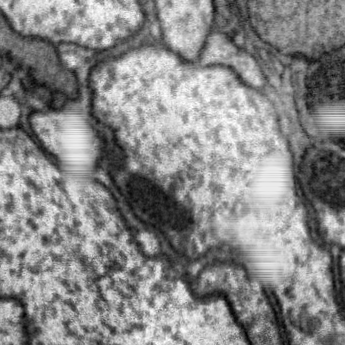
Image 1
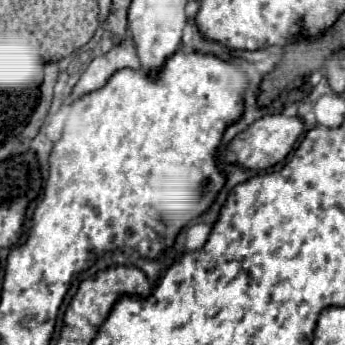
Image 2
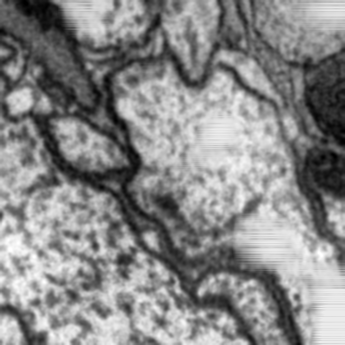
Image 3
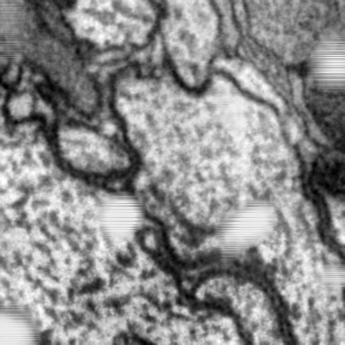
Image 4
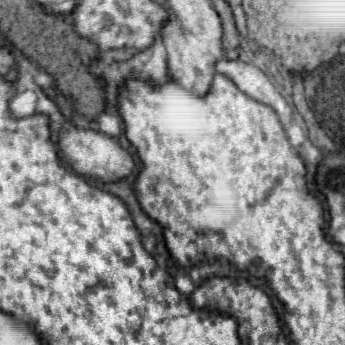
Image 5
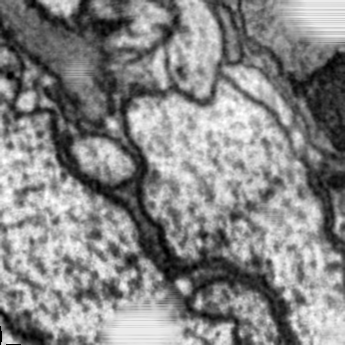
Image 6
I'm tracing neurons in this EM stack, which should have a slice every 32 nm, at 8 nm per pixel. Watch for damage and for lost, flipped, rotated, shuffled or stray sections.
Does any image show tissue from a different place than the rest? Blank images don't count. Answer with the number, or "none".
none

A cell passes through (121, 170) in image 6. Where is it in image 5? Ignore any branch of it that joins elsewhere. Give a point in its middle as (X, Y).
(94, 156)

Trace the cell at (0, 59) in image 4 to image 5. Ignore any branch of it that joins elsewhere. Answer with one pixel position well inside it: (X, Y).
(1, 59)

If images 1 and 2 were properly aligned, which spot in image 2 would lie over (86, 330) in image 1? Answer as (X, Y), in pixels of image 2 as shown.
(258, 330)

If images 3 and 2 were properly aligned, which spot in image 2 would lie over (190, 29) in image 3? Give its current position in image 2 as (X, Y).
(156, 33)

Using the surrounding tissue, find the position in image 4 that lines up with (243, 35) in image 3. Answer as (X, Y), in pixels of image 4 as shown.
(239, 39)

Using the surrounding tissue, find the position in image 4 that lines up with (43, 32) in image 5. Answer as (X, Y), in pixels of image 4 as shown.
(43, 32)

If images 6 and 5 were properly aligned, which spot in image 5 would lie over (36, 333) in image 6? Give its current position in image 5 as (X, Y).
(36, 333)

